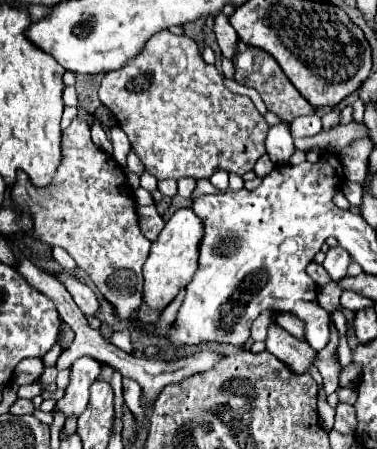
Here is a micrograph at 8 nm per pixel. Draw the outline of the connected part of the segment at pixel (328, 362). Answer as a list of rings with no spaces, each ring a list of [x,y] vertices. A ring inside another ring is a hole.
[[[329,323],[329,331],[331,331],[331,339],[329,343],[317,353],[313,365],[319,369],[321,377],[323,377],[323,389],[327,395],[335,393],[335,389],[339,387],[339,357],[337,357],[337,347],[339,347],[339,331],[333,323]]]

